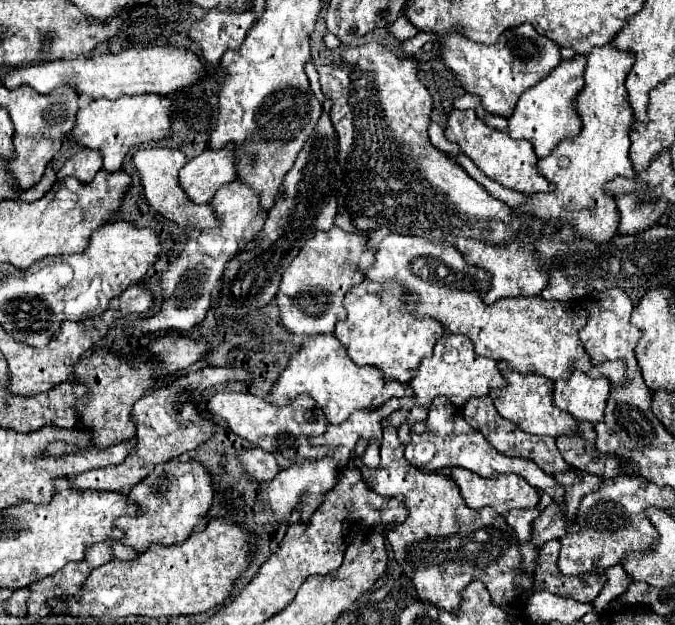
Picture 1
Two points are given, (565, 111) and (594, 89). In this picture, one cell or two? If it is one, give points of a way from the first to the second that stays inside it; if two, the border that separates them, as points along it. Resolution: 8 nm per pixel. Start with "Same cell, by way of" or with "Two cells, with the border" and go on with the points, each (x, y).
Two cells, with the border (554, 149), (561, 142), (575, 137), (582, 131), (583, 121), (580, 119), (576, 109), (575, 100), (585, 85), (584, 73), (587, 65), (587, 56)

